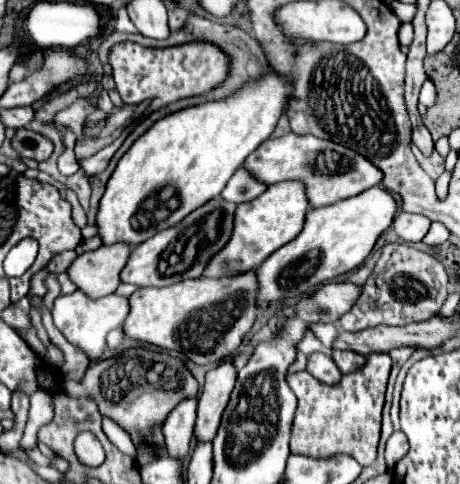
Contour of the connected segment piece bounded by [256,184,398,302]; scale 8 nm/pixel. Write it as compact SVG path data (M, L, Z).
M382 184L326 208L312 208L300 236L286 244L286 248L274 252L274 256L270 256L270 260L256 270L260 284L258 302L302 296L312 290L312 286L358 268L374 248L378 236L392 224L396 210L398 204L394 196Z

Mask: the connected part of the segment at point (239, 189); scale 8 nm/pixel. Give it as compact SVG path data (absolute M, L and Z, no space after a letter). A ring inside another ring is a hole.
M242 166L238 172L234 172L234 176L228 180L226 188L222 190L222 198L242 204L248 200L258 198L268 186L264 186L260 180L254 180L254 176L250 176L250 172L246 172L246 168Z

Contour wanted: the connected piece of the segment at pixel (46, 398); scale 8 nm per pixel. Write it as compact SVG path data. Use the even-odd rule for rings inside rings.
M36 392L30 396L30 418L26 424L26 434L22 438L22 450L24 448L32 448L36 446L36 432L40 426L48 424L54 416L54 408L52 408L52 398L46 392Z

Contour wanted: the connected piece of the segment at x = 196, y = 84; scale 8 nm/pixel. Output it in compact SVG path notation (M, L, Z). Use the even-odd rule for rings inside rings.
M192 42L174 48L144 48L140 44L122 44L126 52L114 52L110 56L110 66L114 72L116 88L124 104L140 104L158 98L158 106L166 106L180 98L206 94L216 84L220 84L228 74L228 56L206 42Z

